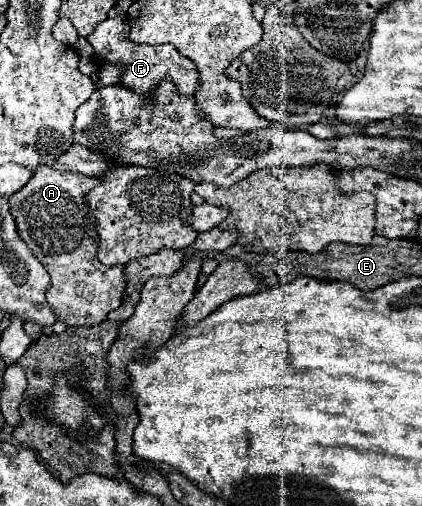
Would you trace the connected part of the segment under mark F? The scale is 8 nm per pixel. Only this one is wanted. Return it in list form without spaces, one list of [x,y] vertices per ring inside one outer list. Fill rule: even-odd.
[[[114,16],[108,18],[104,22],[100,22],[96,26],[96,30],[86,38],[92,48],[94,48],[94,62],[98,66],[98,70],[114,64],[120,68],[120,86],[132,90],[134,94],[144,96],[146,100],[156,96],[158,84],[164,78],[170,78],[170,82],[174,82],[178,94],[182,96],[192,96],[196,90],[196,82],[198,82],[198,70],[194,66],[194,62],[190,62],[186,56],[178,54],[178,50],[172,44],[160,44],[160,46],[138,46],[134,42],[130,42],[128,38],[130,34],[130,24],[124,16]]]

